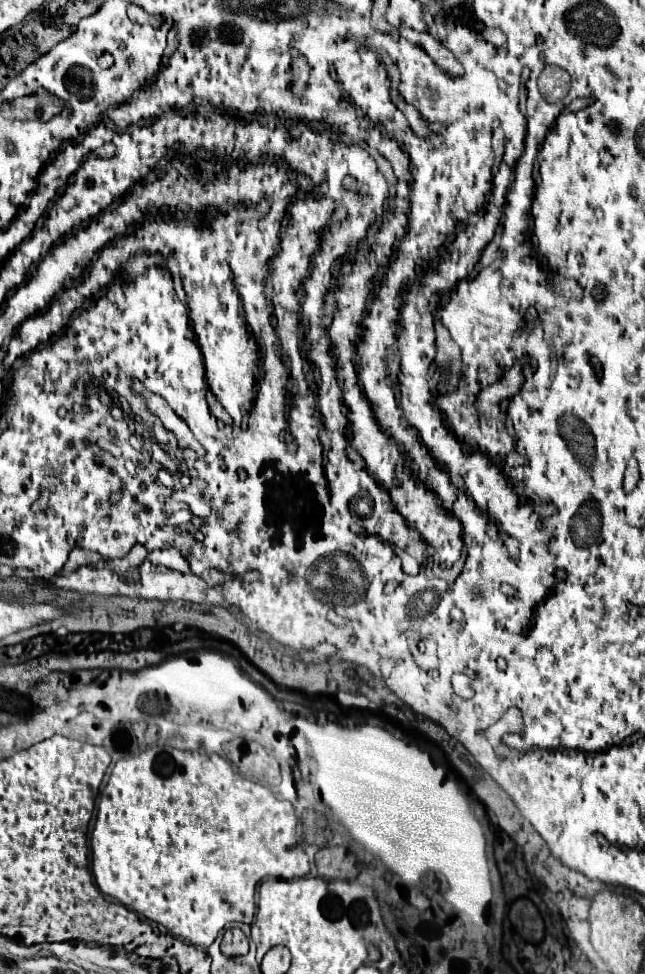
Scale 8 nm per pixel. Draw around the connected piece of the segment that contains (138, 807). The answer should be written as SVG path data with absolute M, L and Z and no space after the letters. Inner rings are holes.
M153 745L149 749L145 749L143 753L129 757L129 759L121 759L115 763L113 773L109 777L109 783L103 789L101 801L99 801L99 809L97 809L97 819L95 819L95 829L91 833L91 851L93 851L93 875L95 881L101 889L101 893L117 899L119 903L123 903L125 907L133 909L135 913L139 913L141 917L145 917L147 921L159 923L163 925L169 933L173 933L175 937L181 937L193 945L205 945L209 947L219 931L231 923L231 921L241 921L243 923L251 923L253 921L253 911L255 911L255 887L261 879L265 877L275 877L275 879L295 879L295 877L303 877L309 875L311 867L309 867L309 857L305 855L303 849L295 849L297 847L297 815L295 815L295 807L289 801L279 801L273 797L271 789L267 789L261 783L255 783L251 779L241 777L231 763L217 755L203 755L197 751L181 751L175 747L163 747L163 745Z

